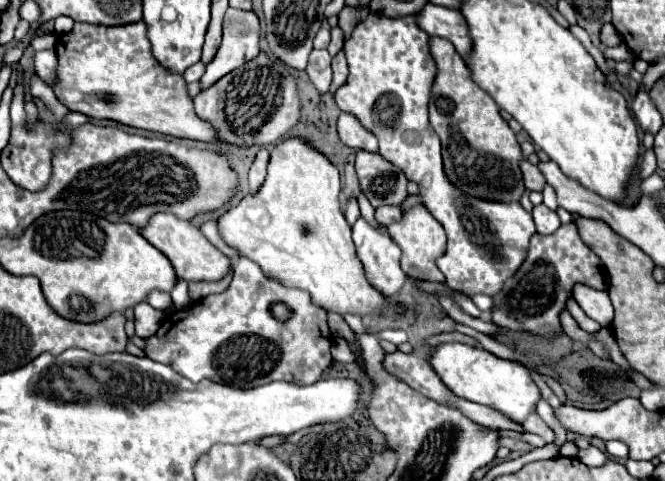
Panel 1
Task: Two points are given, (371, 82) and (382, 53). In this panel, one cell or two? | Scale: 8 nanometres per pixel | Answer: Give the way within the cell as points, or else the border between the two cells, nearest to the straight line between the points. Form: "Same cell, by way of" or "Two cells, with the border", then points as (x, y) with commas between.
Same cell, by way of (376, 67)

